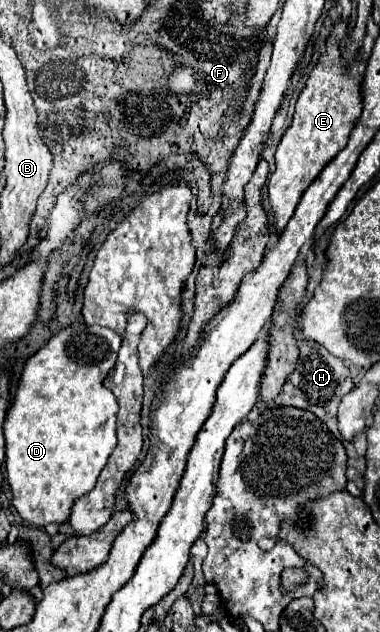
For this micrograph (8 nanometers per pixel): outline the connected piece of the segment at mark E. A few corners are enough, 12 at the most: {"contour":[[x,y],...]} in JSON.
{"contour":[[337,21],[277,147],[277,231],[361,117]]}

